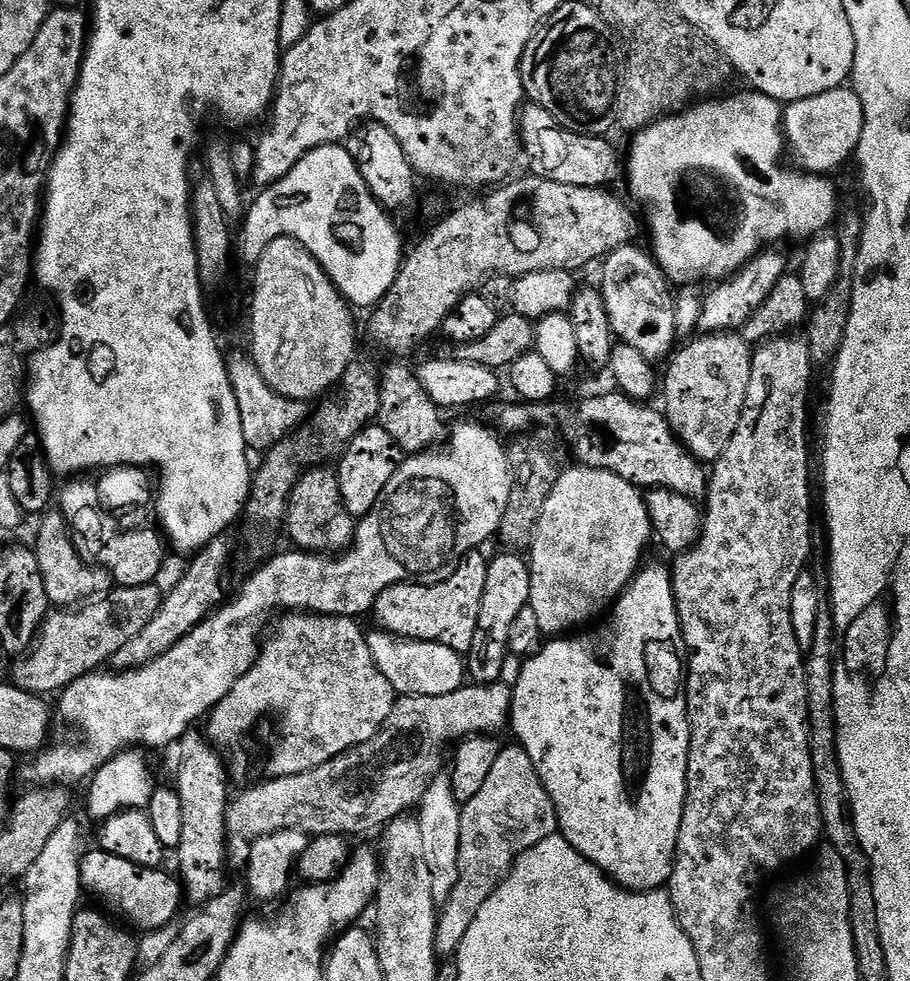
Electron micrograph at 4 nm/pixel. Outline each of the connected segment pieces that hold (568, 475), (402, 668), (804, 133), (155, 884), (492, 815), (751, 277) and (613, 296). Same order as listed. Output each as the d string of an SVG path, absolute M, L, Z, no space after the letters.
M584 465L565 469L550 492L535 534L528 549L531 570L528 605L537 615L541 635L556 638L565 635L600 612L605 613L641 567L641 558L654 533L650 522L647 499L634 484L626 482L612 471L588 468Z
M383 629L374 630L367 633L367 645L375 664L397 695L441 697L465 685L466 662L461 653L450 650L445 644L404 641Z
M851 87L826 90L814 98L802 98L782 112L782 127L789 153L796 152L799 167L812 174L832 174L839 164L851 161L864 129L864 111L858 94Z
M99 850L85 851L80 861L80 882L87 895L89 892L90 895L97 896L105 904L105 909L113 908L117 912L115 915L121 921L129 920L124 922L133 929L140 928L141 933L156 932L177 919L176 911L180 908L180 900L182 904L181 881L173 873L172 877L164 871L163 867L147 868L126 862L126 858L118 858L118 854Z
M519 746L501 747L497 761L490 769L490 775L486 778L482 790L470 798L470 802L462 805L462 842L458 846L458 883L454 885L454 894L450 896L447 903L439 911L436 922L436 954L437 957L455 957L456 951L462 946L462 938L466 938L466 930L474 918L478 918L478 910L486 906L486 898L494 894L494 890L503 880L508 877L518 857L526 850L538 846L546 838L557 835L558 825L556 822L556 811L554 802L542 782L538 778L538 770L534 762L530 762L530 754Z
M768 250L749 260L744 268L739 268L727 280L719 281L716 288L704 300L700 308L700 329L704 334L723 334L733 330L743 329L744 324L764 305L770 290L789 271L788 260L780 250Z
M628 243L607 255L602 264L604 281L599 281L598 287L604 296L606 314L617 341L634 347L649 362L663 361L677 343L676 312L672 309L674 288L651 251L644 249L643 252L636 247L635 243Z

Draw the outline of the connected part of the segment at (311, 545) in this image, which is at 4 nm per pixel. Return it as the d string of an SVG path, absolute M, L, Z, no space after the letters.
M313 466L300 473L298 482L292 487L292 493L288 499L288 513L284 515L283 527L288 528L288 536L293 540L297 549L317 554L340 554L352 547L356 538L357 517L346 510L342 502L342 486L339 475L331 472L328 466Z

